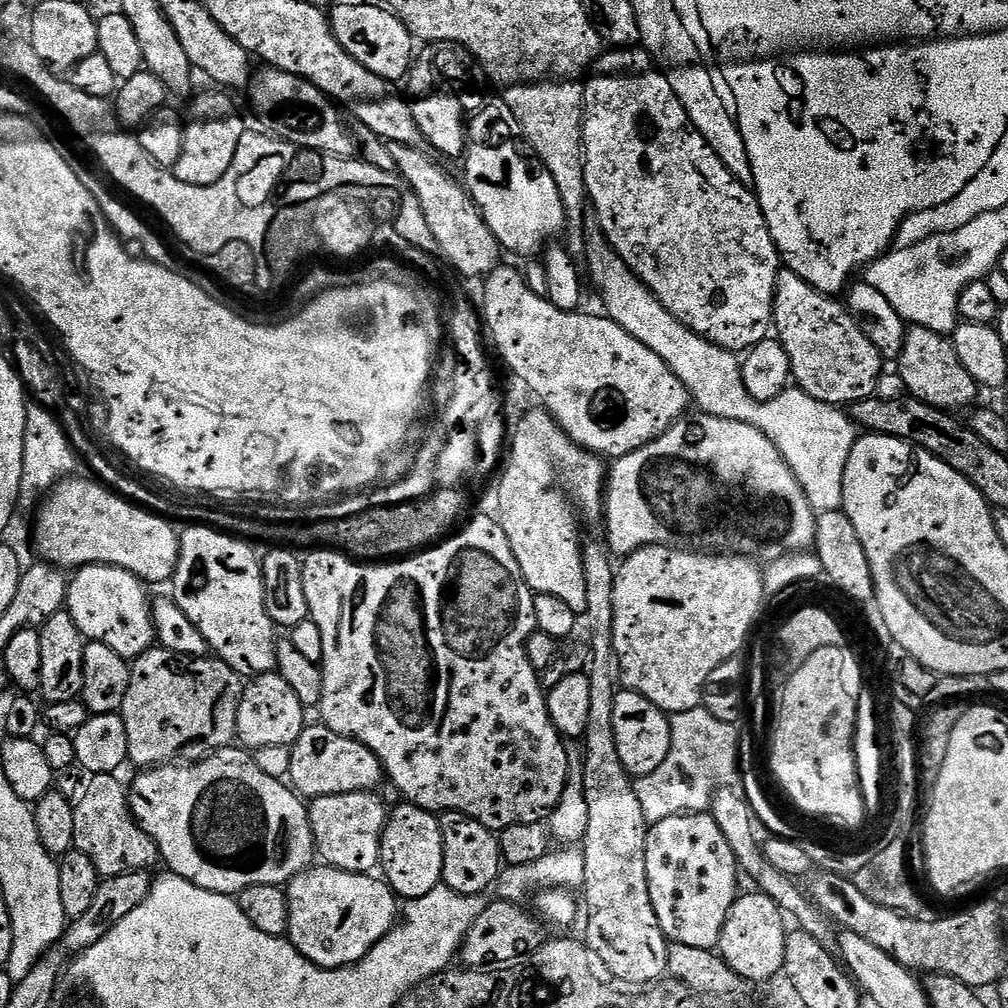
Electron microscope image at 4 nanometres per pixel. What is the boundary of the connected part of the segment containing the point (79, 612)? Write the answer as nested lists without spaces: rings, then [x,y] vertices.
[[[88,564],[71,577],[66,610],[74,618],[74,626],[78,626],[85,641],[102,642],[102,646],[110,646],[114,654],[131,662],[157,643],[156,627],[152,621],[153,597],[148,596],[148,592],[150,592],[149,585],[134,574],[130,574],[130,570],[109,564]]]

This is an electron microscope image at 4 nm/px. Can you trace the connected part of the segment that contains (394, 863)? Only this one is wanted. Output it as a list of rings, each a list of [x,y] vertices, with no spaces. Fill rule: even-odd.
[[[400,802],[388,814],[388,825],[380,839],[380,862],[383,879],[396,891],[401,901],[420,899],[442,884],[444,879],[444,847],[440,816],[416,804]]]

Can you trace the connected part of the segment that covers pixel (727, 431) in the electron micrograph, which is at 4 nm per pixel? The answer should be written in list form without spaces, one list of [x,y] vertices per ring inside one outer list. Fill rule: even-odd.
[[[695,415],[677,420],[667,432],[664,432],[654,442],[619,457],[613,463],[616,464],[613,468],[611,465],[606,476],[606,495],[602,500],[602,516],[608,519],[607,547],[617,557],[620,555],[620,558],[631,556],[639,548],[682,548],[695,550],[701,554],[731,554],[741,558],[751,558],[757,562],[771,562],[783,556],[790,556],[794,552],[809,551],[816,542],[818,513],[806,498],[794,470],[790,470],[786,458],[782,458],[778,446],[774,446],[774,442],[770,442],[770,438],[766,438],[766,434],[762,434],[762,430],[749,424],[718,418],[717,416]]]

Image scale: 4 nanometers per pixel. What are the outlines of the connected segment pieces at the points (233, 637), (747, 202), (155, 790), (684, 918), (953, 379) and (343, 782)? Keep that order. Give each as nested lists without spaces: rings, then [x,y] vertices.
[[[188,526],[185,529],[180,532],[180,561],[176,575],[170,581],[170,588],[176,591],[175,602],[182,614],[186,614],[186,618],[198,626],[202,638],[206,638],[211,655],[226,662],[226,666],[234,669],[241,678],[255,678],[265,676],[267,672],[276,672],[278,629],[268,613],[264,566],[258,552],[256,556],[247,539],[216,532],[220,530],[212,526]]]
[[[643,47],[605,51],[594,65],[595,72],[596,77],[593,80],[591,77],[584,85],[584,103],[586,105],[583,142],[584,190],[591,207],[596,209],[604,237],[610,242],[613,250],[620,255],[622,262],[626,262],[629,270],[660,299],[666,311],[674,314],[674,318],[678,318],[678,322],[682,322],[703,340],[708,340],[711,344],[716,344],[728,352],[747,353],[756,344],[761,344],[763,340],[769,339],[770,333],[773,331],[772,307],[776,297],[776,279],[782,271],[782,257],[760,209],[760,199],[750,187],[738,182],[738,178],[734,178],[734,174],[730,174],[730,170],[724,165],[722,158],[718,158],[718,154],[708,145],[704,135],[693,126],[678,94],[674,94],[674,86],[670,86],[667,75],[657,67],[652,55]]]
[[[229,746],[220,749],[219,752],[205,756],[203,760],[169,762],[163,766],[153,766],[139,774],[141,776],[133,784],[130,784],[132,813],[143,824],[144,829],[150,834],[150,838],[156,840],[156,844],[160,848],[161,861],[166,865],[167,871],[194,882],[194,886],[202,886],[202,890],[210,890],[223,896],[235,897],[239,892],[250,886],[262,886],[263,884],[287,885],[301,872],[313,867],[317,851],[316,839],[312,833],[312,823],[308,817],[308,804],[284,780],[275,780],[270,778],[270,774],[262,774],[262,770],[258,770],[255,759],[243,747]]]
[[[707,811],[683,812],[651,825],[646,838],[646,878],[658,926],[671,943],[709,950],[719,945],[722,926],[741,891],[742,873],[713,816]]]
[[[909,327],[898,367],[900,380],[908,391],[905,393],[911,399],[920,400],[935,408],[943,408],[946,412],[955,413],[956,408],[971,409],[974,404],[972,399],[982,392],[981,386],[970,376],[961,358],[958,358],[953,341],[943,332]]]
[[[323,726],[305,727],[304,733],[291,745],[292,757],[287,779],[301,797],[315,798],[347,792],[371,792],[379,789],[386,773],[380,759],[366,746],[348,736],[340,736]]]

